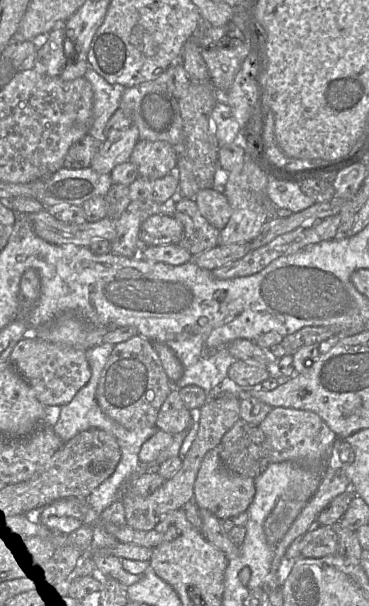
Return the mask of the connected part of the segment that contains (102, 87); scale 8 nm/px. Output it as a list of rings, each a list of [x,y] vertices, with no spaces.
[[[89,64],[83,77],[89,81],[93,90],[93,119],[88,134],[102,142],[105,139],[104,128],[119,108],[126,87],[108,83]]]

